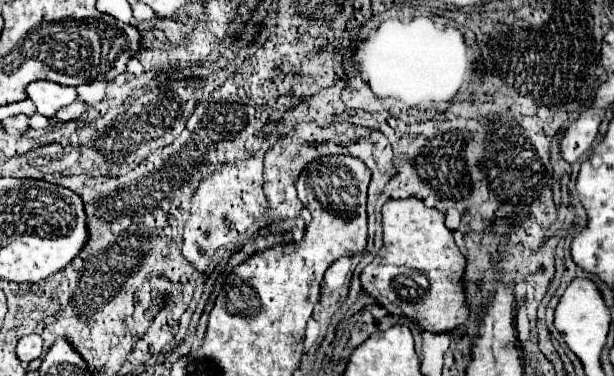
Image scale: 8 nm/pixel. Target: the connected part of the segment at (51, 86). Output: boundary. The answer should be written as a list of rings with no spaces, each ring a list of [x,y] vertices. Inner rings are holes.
[[[34,81],[32,85],[28,85],[26,93],[36,111],[44,117],[52,117],[60,107],[70,105],[78,99],[74,87],[56,85],[52,81]]]

